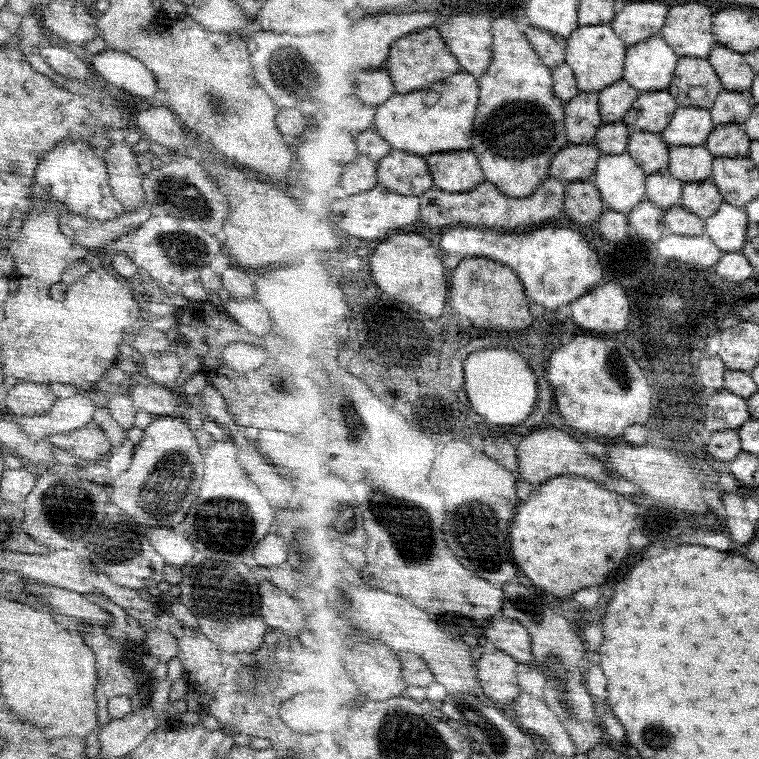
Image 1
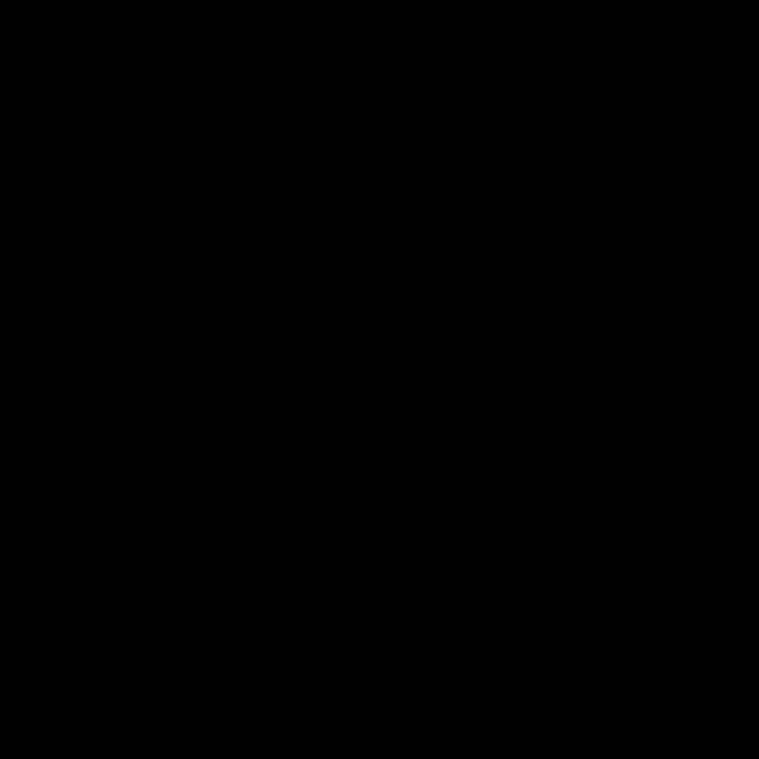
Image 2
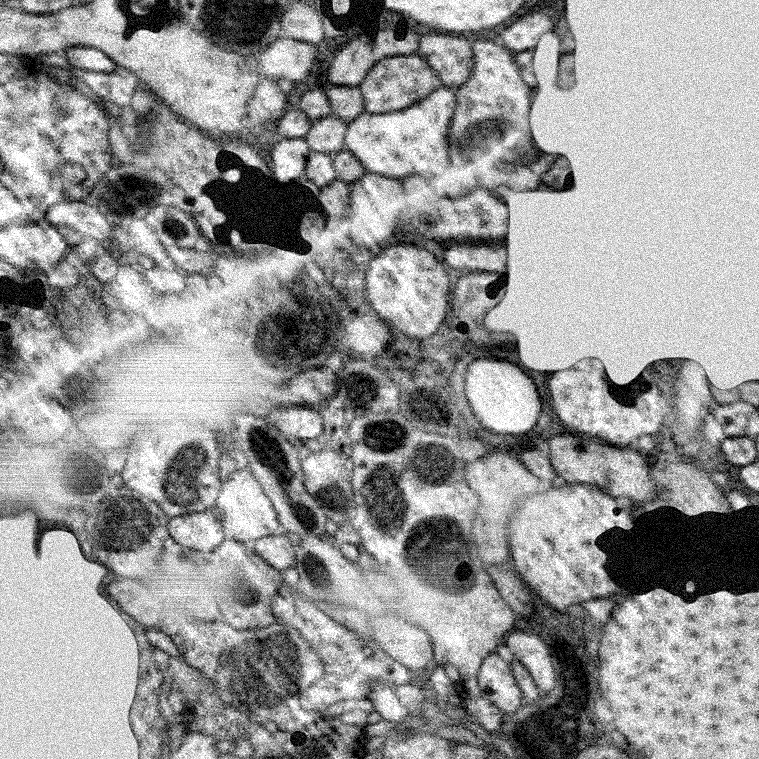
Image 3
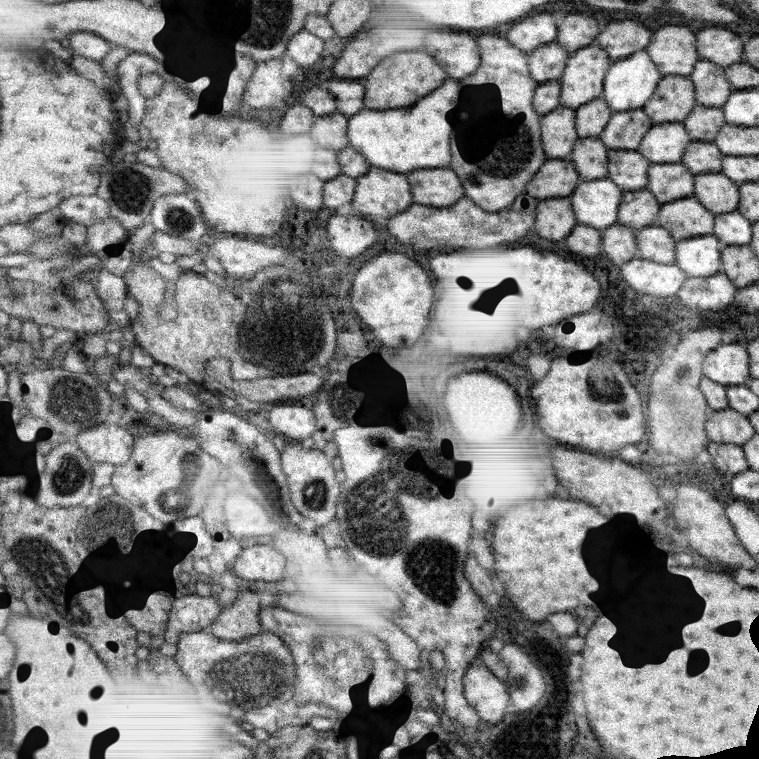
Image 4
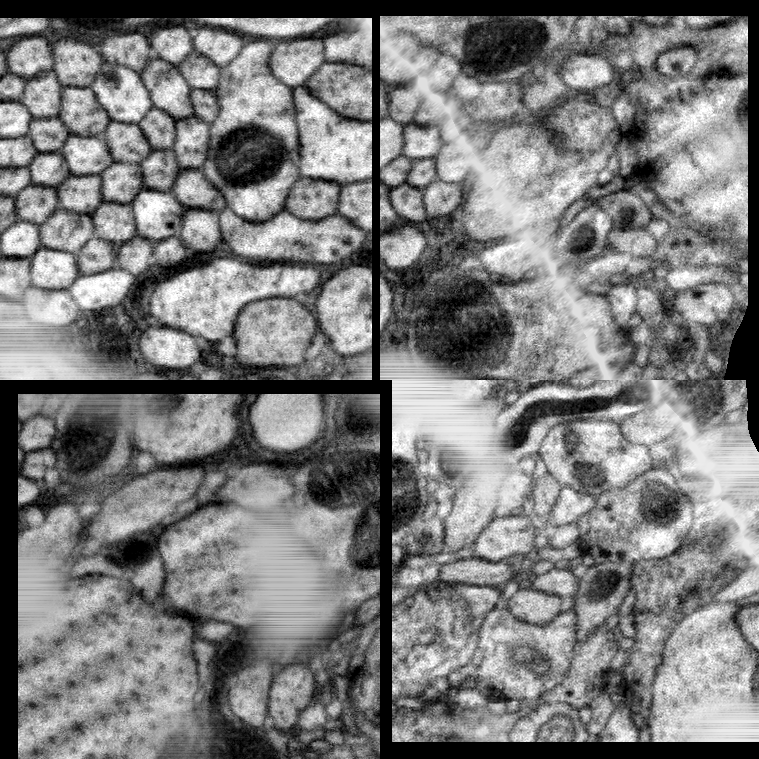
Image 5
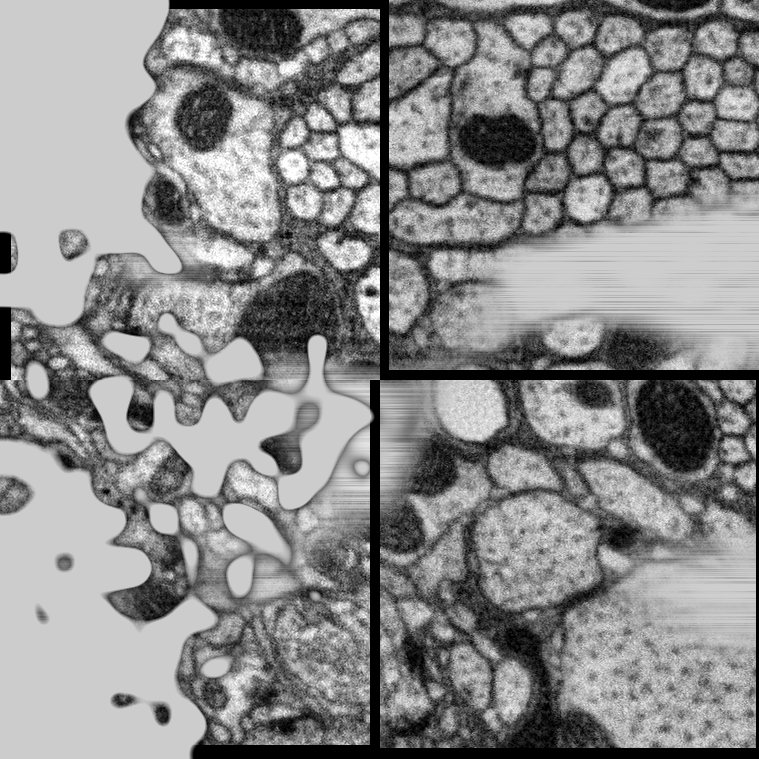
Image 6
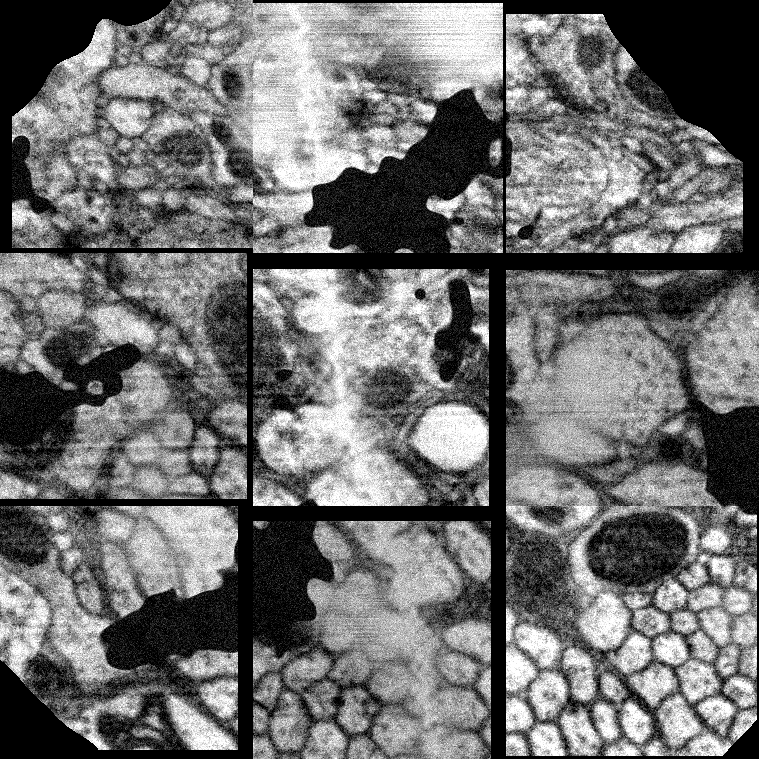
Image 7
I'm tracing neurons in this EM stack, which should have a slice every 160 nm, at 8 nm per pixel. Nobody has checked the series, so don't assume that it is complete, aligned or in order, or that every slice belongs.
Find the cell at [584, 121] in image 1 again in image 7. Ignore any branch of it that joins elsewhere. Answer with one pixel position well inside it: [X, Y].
[303, 674]

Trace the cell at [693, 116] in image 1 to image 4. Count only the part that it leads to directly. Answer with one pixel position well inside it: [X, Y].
[663, 144]

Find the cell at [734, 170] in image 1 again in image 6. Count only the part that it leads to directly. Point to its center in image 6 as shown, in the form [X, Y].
[710, 186]

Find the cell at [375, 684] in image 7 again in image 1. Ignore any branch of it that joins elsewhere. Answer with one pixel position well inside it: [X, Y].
[652, 154]

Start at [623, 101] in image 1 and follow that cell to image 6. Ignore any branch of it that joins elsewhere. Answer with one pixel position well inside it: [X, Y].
[587, 111]

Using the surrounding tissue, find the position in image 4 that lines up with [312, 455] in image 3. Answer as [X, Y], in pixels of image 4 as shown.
[301, 461]

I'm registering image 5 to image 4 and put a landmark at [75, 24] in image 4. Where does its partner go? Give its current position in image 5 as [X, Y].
[678, 49]

